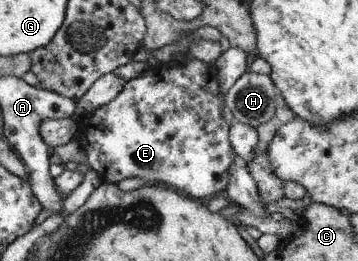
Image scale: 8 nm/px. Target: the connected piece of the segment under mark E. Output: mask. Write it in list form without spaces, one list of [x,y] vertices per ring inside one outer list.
[[[186,55],[179,61],[149,67],[135,78],[125,81],[120,93],[112,101],[98,107],[91,115],[88,115],[88,119],[84,117],[84,128],[81,127],[81,129],[84,130],[84,139],[86,139],[86,147],[84,147],[86,163],[91,169],[94,169],[102,182],[111,183],[115,186],[123,179],[137,177],[144,181],[146,185],[162,184],[168,186],[174,192],[197,200],[206,196],[212,198],[217,192],[224,191],[228,183],[228,169],[232,167],[235,152],[230,145],[230,141],[228,141],[229,124],[220,117],[220,109],[224,109],[225,103],[223,102],[222,93],[220,93],[220,81],[216,79],[215,73],[214,64],[207,64],[200,61],[200,59],[194,59],[194,57]]]

